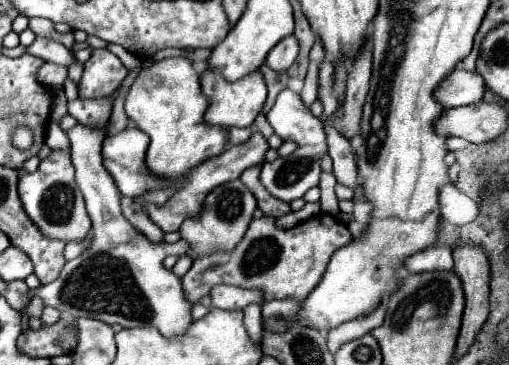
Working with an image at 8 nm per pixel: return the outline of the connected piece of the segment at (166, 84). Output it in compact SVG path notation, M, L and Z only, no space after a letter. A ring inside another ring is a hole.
M169 57L153 63L147 69L141 69L139 77L131 85L125 101L125 111L135 127L151 137L147 149L147 167L169 181L171 187L157 189L155 193L145 193L135 201L155 201L163 205L175 191L175 183L183 179L195 165L201 161L219 155L229 143L229 133L223 127L213 127L203 121L203 115L209 107L207 97L201 93L199 73L193 67L193 61L187 57Z

